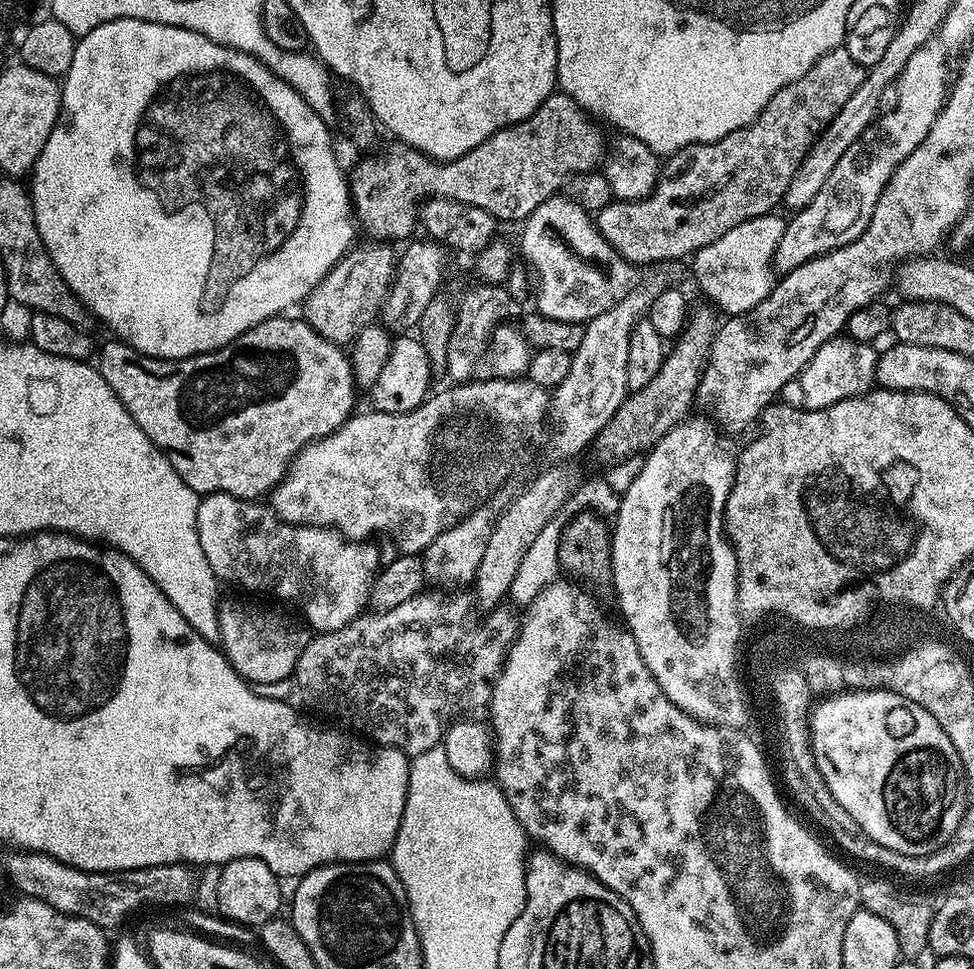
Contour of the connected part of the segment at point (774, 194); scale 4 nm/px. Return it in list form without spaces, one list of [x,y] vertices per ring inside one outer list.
[[[843,46],[828,52],[802,78],[790,82],[758,114],[754,122],[739,128],[734,134],[716,140],[712,144],[691,144],[678,149],[667,157],[662,168],[660,181],[645,200],[618,200],[598,213],[595,213],[597,230],[618,250],[622,258],[632,265],[656,264],[659,260],[680,260],[683,256],[691,257],[700,248],[709,246],[714,238],[721,238],[738,222],[746,222],[750,218],[769,215],[775,204],[783,201],[786,190],[790,186],[790,178],[798,170],[798,166],[806,158],[806,154],[816,143],[816,138],[823,134],[824,128],[846,106],[850,94],[858,90],[864,81],[866,69]]]

